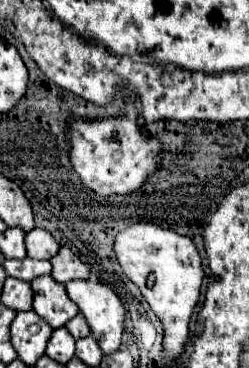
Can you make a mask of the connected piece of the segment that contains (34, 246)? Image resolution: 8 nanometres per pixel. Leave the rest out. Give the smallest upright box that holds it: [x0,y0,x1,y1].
[25,228,59,260]

